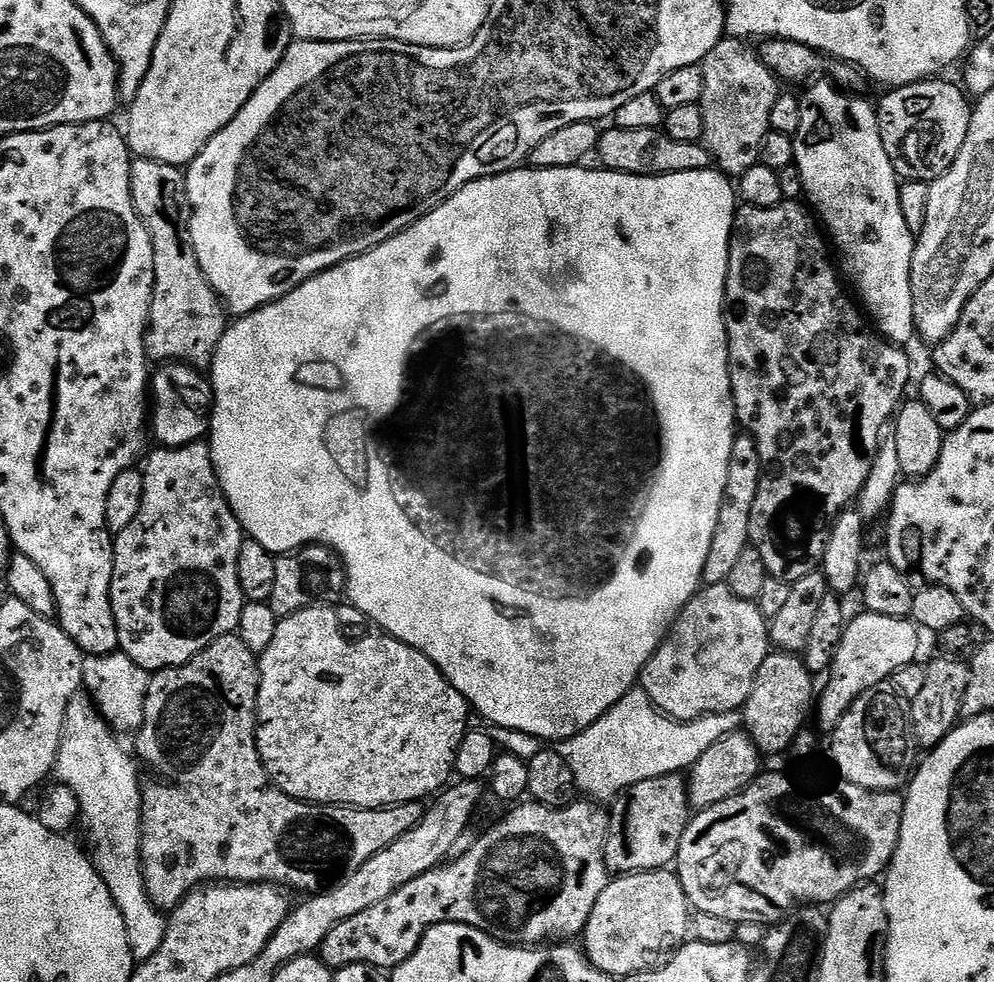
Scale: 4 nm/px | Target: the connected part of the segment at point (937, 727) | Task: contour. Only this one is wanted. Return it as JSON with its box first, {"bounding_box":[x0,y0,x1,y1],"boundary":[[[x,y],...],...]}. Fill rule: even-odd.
{"bounding_box":[908,654,970,749],"boundary":[[[939,654],[926,664],[926,683],[918,698],[910,701],[908,718],[912,722],[912,739],[921,749],[937,748],[961,723],[962,702],[970,686],[970,664],[959,656]]]}

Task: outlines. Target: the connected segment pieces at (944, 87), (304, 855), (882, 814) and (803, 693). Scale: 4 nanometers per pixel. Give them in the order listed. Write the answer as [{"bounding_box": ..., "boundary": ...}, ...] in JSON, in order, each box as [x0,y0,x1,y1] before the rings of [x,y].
[{"bounding_box":[876,78,973,181],"boundary":[[[929,78],[885,91],[880,104],[878,100],[876,117],[882,146],[886,146],[886,154],[890,154],[890,162],[901,181],[934,181],[946,174],[958,158],[972,125],[973,105],[965,89],[956,84],[947,84],[944,78]]]},{"bounding_box":[134,634,425,914],"boundary":[[[236,634],[218,638],[210,646],[206,646],[206,650],[199,652],[188,664],[183,664],[177,668],[167,668],[152,676],[152,681],[150,682],[148,693],[146,694],[144,721],[142,722],[139,732],[135,733],[134,736],[137,752],[135,752],[135,755],[142,765],[142,787],[140,790],[140,797],[142,798],[142,808],[140,810],[140,869],[142,870],[142,878],[144,879],[146,894],[150,898],[150,902],[155,908],[159,908],[160,911],[165,914],[171,913],[172,909],[180,905],[191,892],[195,892],[197,888],[209,882],[227,882],[229,884],[275,884],[285,890],[293,890],[292,888],[297,888],[298,891],[304,892],[300,894],[326,892],[329,888],[333,888],[338,882],[345,880],[350,874],[354,874],[354,870],[358,870],[358,866],[363,866],[365,862],[370,862],[370,858],[374,858],[374,854],[378,854],[378,850],[386,850],[386,846],[390,846],[390,842],[402,838],[402,834],[406,834],[406,830],[410,830],[410,826],[414,826],[424,816],[425,805],[418,800],[415,800],[414,802],[406,802],[405,804],[394,804],[387,808],[353,808],[351,806],[341,806],[338,804],[309,804],[307,800],[296,800],[292,796],[287,796],[281,788],[276,787],[276,785],[272,783],[272,778],[264,769],[264,763],[260,757],[258,746],[256,745],[256,699],[258,698],[259,689],[260,666],[257,653],[248,649],[246,642],[242,642],[239,635]]]},{"bounding_box":[674,772,904,926],"boundary":[[[780,772],[761,774],[738,795],[689,819],[674,871],[695,911],[732,924],[771,926],[793,906],[831,906],[851,888],[883,877],[896,853],[903,817],[904,796],[899,791],[875,792],[839,778],[795,780]]]},{"bounding_box":[742,651,814,757],"boundary":[[[769,651],[768,656],[758,666],[750,698],[742,709],[742,724],[756,748],[765,757],[776,756],[793,747],[796,736],[805,731],[804,724],[810,720],[814,708],[814,677],[806,670],[803,655],[795,652]]]}]

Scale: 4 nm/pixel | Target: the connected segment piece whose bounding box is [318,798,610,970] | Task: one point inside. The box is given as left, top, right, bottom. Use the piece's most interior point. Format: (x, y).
(533, 878)

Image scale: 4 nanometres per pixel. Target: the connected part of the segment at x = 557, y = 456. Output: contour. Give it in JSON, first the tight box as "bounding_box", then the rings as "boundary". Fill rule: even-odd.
{"bounding_box":[210,166,738,742],"boundary":[[[521,166],[521,167],[519,167],[519,168],[513,168],[513,169],[512,169],[512,171],[510,171],[510,172],[504,172],[504,173],[503,173],[503,174],[502,174],[502,175],[501,175],[501,176],[488,176],[488,177],[486,177],[486,179],[484,179],[484,180],[475,180],[475,181],[474,181],[474,182],[470,182],[470,183],[469,183],[469,184],[467,184],[467,186],[466,186],[466,187],[464,187],[464,188],[459,188],[459,190],[457,190],[457,192],[456,192],[456,193],[455,193],[455,194],[453,194],[453,196],[451,196],[451,198],[449,198],[449,200],[448,200],[448,201],[447,201],[447,202],[446,202],[446,203],[445,203],[445,204],[440,204],[440,205],[439,205],[439,206],[438,206],[438,207],[437,207],[437,208],[435,208],[435,210],[433,210],[433,212],[428,212],[428,213],[427,213],[427,214],[426,214],[426,215],[425,215],[425,216],[424,216],[424,217],[422,217],[422,218],[421,218],[421,220],[419,220],[419,221],[418,221],[418,222],[414,222],[414,223],[413,223],[413,224],[411,224],[411,225],[410,225],[410,226],[409,226],[409,228],[407,228],[407,229],[406,229],[406,230],[402,230],[402,231],[401,231],[401,232],[399,232],[399,233],[398,233],[398,234],[394,234],[394,238],[390,238],[390,239],[389,239],[389,240],[387,240],[387,241],[386,241],[386,242],[382,242],[382,243],[381,243],[381,244],[380,244],[380,245],[379,245],[379,246],[378,246],[378,247],[376,247],[376,248],[372,248],[372,249],[371,249],[371,250],[369,250],[369,251],[368,251],[368,252],[364,252],[364,253],[362,253],[362,255],[361,255],[361,256],[355,256],[355,257],[354,257],[354,258],[353,258],[353,260],[344,260],[344,261],[342,261],[342,263],[340,263],[340,264],[335,264],[335,266],[334,266],[334,267],[332,267],[332,268],[327,268],[327,270],[326,270],[326,271],[325,271],[325,272],[319,272],[319,273],[318,273],[318,275],[316,275],[316,276],[315,276],[315,277],[314,277],[314,278],[310,278],[310,279],[309,279],[309,280],[307,280],[307,281],[306,281],[306,282],[302,282],[302,286],[298,286],[298,287],[297,287],[297,288],[296,288],[296,289],[295,289],[295,290],[294,290],[294,291],[293,291],[293,292],[291,292],[291,293],[290,293],[290,294],[286,294],[286,295],[285,295],[285,296],[283,296],[283,297],[282,297],[282,299],[281,299],[281,300],[276,300],[276,301],[274,301],[274,303],[272,303],[272,304],[263,304],[263,306],[261,306],[261,307],[260,307],[260,309],[259,309],[259,310],[257,310],[257,311],[256,311],[256,312],[251,312],[251,313],[250,313],[250,314],[249,314],[249,316],[241,316],[241,317],[239,317],[239,319],[237,319],[237,320],[236,320],[236,321],[235,321],[235,323],[233,323],[233,324],[232,324],[232,325],[231,325],[231,326],[230,326],[230,327],[229,327],[229,328],[227,328],[227,330],[225,330],[225,332],[224,332],[224,337],[223,337],[223,338],[222,338],[222,342],[221,342],[221,343],[220,343],[220,345],[219,345],[219,346],[218,346],[218,350],[217,350],[217,351],[216,351],[216,357],[214,357],[214,358],[213,358],[213,359],[212,359],[212,363],[211,363],[211,365],[210,365],[210,373],[211,373],[211,372],[212,372],[212,376],[211,376],[211,375],[210,375],[210,383],[211,383],[211,385],[212,385],[212,423],[211,423],[211,425],[210,425],[210,447],[211,447],[211,450],[212,450],[212,461],[213,461],[213,462],[214,462],[214,466],[215,466],[215,467],[216,467],[216,476],[217,476],[217,478],[218,478],[218,479],[220,479],[220,488],[221,488],[221,490],[222,490],[222,491],[224,491],[224,497],[226,497],[226,498],[227,498],[227,499],[228,499],[228,505],[229,505],[229,506],[230,506],[230,507],[232,507],[232,512],[233,512],[233,513],[234,513],[234,515],[236,515],[236,517],[237,517],[237,518],[238,518],[238,522],[239,522],[239,523],[240,523],[240,526],[241,526],[241,528],[243,528],[243,529],[244,529],[244,531],[245,531],[245,533],[247,533],[247,535],[248,535],[248,536],[249,536],[249,537],[251,537],[251,539],[253,539],[253,540],[257,540],[257,541],[258,541],[258,542],[259,542],[259,544],[261,544],[261,545],[262,545],[262,546],[266,546],[266,550],[270,550],[270,551],[271,551],[271,552],[272,552],[272,553],[274,553],[274,554],[292,554],[292,553],[295,553],[295,552],[296,552],[296,551],[297,551],[297,550],[303,550],[303,549],[305,549],[305,548],[307,548],[307,547],[309,547],[309,546],[323,546],[323,547],[325,547],[325,548],[327,548],[327,549],[329,549],[329,550],[331,550],[331,551],[332,551],[332,552],[333,552],[333,553],[335,553],[335,555],[337,555],[337,556],[339,556],[339,557],[340,557],[340,563],[341,563],[341,565],[342,565],[342,567],[343,567],[343,569],[344,569],[344,575],[345,575],[345,577],[346,577],[346,585],[347,585],[347,584],[348,584],[348,596],[349,596],[349,597],[348,597],[348,596],[347,596],[347,599],[348,599],[348,600],[349,600],[349,601],[350,601],[350,603],[351,603],[351,605],[352,605],[352,607],[353,607],[353,608],[356,608],[356,609],[357,609],[357,610],[359,610],[359,612],[360,612],[360,613],[362,613],[362,614],[363,614],[363,616],[366,616],[366,617],[368,617],[368,619],[369,619],[369,620],[371,620],[371,621],[372,621],[372,623],[374,623],[374,624],[376,624],[376,625],[377,625],[377,626],[378,626],[378,627],[380,627],[380,629],[382,629],[382,631],[383,631],[383,632],[388,632],[388,633],[389,633],[389,634],[390,634],[390,635],[392,635],[392,636],[393,636],[393,637],[394,637],[394,638],[398,638],[398,639],[399,639],[399,640],[400,640],[400,641],[401,641],[401,642],[402,642],[402,643],[403,643],[403,644],[405,644],[405,645],[406,645],[406,646],[410,646],[410,647],[411,647],[411,648],[413,648],[413,649],[414,649],[414,650],[418,650],[418,651],[419,651],[419,652],[421,652],[421,653],[422,653],[422,654],[426,654],[426,658],[430,658],[430,662],[434,662],[434,666],[438,666],[438,670],[439,670],[439,671],[440,671],[440,673],[442,673],[442,674],[443,674],[443,675],[444,675],[444,676],[445,676],[445,677],[446,677],[446,679],[448,679],[448,681],[450,681],[450,683],[452,683],[452,685],[453,685],[453,686],[454,686],[454,690],[458,690],[458,694],[462,694],[462,695],[463,695],[463,696],[464,696],[464,699],[465,699],[465,700],[467,700],[467,701],[468,701],[468,703],[469,703],[469,705],[470,705],[470,708],[471,708],[471,711],[472,711],[472,712],[473,712],[473,713],[475,713],[475,715],[476,715],[476,712],[477,712],[477,714],[478,714],[478,715],[480,715],[480,716],[481,716],[481,718],[482,718],[482,719],[484,719],[484,722],[487,722],[487,723],[488,723],[488,724],[497,724],[497,725],[498,725],[498,726],[506,726],[506,727],[507,727],[507,728],[509,728],[509,729],[510,729],[510,730],[522,730],[522,734],[530,734],[530,735],[531,735],[531,736],[536,736],[536,737],[537,737],[537,738],[539,738],[539,740],[541,740],[541,741],[542,741],[542,742],[548,742],[548,740],[553,740],[553,742],[559,742],[559,741],[562,741],[562,740],[569,740],[569,739],[570,739],[570,738],[574,738],[574,737],[575,737],[575,736],[577,736],[577,734],[579,734],[579,732],[581,732],[581,731],[582,731],[582,730],[586,730],[586,729],[587,729],[587,728],[588,728],[588,727],[590,727],[590,725],[592,725],[592,724],[593,724],[593,723],[594,723],[594,722],[598,722],[598,718],[602,718],[602,714],[606,714],[606,713],[607,713],[607,712],[609,712],[609,710],[610,710],[610,709],[612,709],[612,708],[613,708],[613,706],[614,706],[614,705],[616,705],[616,704],[617,704],[617,703],[618,703],[618,701],[620,701],[620,700],[621,700],[621,698],[622,698],[622,697],[623,697],[623,696],[624,696],[624,695],[626,695],[626,694],[627,694],[627,692],[628,692],[628,691],[629,691],[629,690],[630,690],[630,689],[631,689],[631,688],[634,688],[634,687],[637,687],[637,684],[638,684],[638,681],[639,681],[639,679],[640,679],[640,672],[641,672],[641,671],[642,671],[642,670],[643,670],[643,668],[644,668],[644,667],[645,667],[645,666],[646,666],[646,662],[647,662],[647,661],[648,661],[648,660],[649,660],[649,659],[650,659],[650,657],[651,657],[651,656],[653,656],[653,655],[654,655],[654,653],[655,653],[655,652],[656,652],[656,650],[657,650],[657,648],[659,648],[659,646],[660,646],[660,643],[661,643],[661,642],[663,642],[663,640],[664,640],[664,638],[665,638],[665,636],[667,636],[667,635],[668,635],[668,630],[669,630],[669,628],[671,628],[671,626],[672,626],[672,624],[673,624],[673,622],[675,622],[675,620],[676,620],[676,617],[677,617],[677,616],[679,616],[679,615],[680,615],[680,610],[681,610],[681,608],[684,608],[684,607],[686,607],[686,605],[687,605],[687,604],[688,604],[688,603],[689,603],[689,602],[690,602],[690,598],[691,598],[691,597],[692,597],[692,596],[695,596],[695,595],[696,595],[696,593],[697,593],[697,592],[699,592],[699,591],[700,591],[700,589],[701,589],[701,587],[702,587],[702,581],[703,581],[703,578],[704,578],[704,567],[705,567],[705,566],[706,566],[706,556],[707,556],[707,555],[708,555],[708,554],[710,554],[710,542],[714,542],[714,530],[715,530],[715,529],[716,529],[716,527],[717,527],[717,526],[718,526],[718,514],[719,514],[719,513],[720,513],[720,507],[721,507],[721,506],[722,506],[722,498],[723,498],[723,497],[724,497],[724,491],[725,491],[725,490],[726,490],[726,474],[727,474],[727,473],[728,473],[728,471],[729,471],[729,470],[730,470],[730,450],[731,450],[731,449],[732,449],[732,443],[733,443],[733,442],[735,442],[735,441],[736,441],[736,437],[737,437],[737,435],[738,435],[738,421],[737,421],[737,419],[736,419],[736,403],[735,403],[735,402],[734,402],[734,398],[733,398],[733,397],[732,397],[732,379],[731,379],[731,378],[730,378],[730,374],[729,374],[729,373],[728,373],[728,331],[727,331],[727,330],[726,330],[726,326],[725,326],[725,325],[724,325],[724,291],[725,291],[725,290],[726,290],[726,278],[727,278],[727,277],[728,277],[728,247],[729,247],[729,246],[730,246],[730,238],[731,238],[731,237],[732,237],[732,223],[733,223],[733,222],[734,222],[734,218],[735,218],[735,217],[736,217],[736,210],[737,210],[737,207],[738,207],[738,192],[737,192],[737,189],[736,189],[736,188],[735,188],[735,187],[734,187],[734,184],[733,184],[733,181],[732,181],[732,180],[731,180],[731,179],[729,179],[729,177],[727,177],[727,176],[725,176],[725,175],[724,175],[724,173],[723,173],[723,172],[721,172],[721,171],[719,171],[719,170],[713,170],[713,169],[712,169],[712,168],[703,168],[703,169],[702,169],[702,170],[690,170],[690,171],[689,171],[689,172],[675,172],[675,173],[674,173],[674,174],[666,174],[666,175],[665,175],[665,176],[631,176],[631,175],[630,175],[630,174],[622,174],[622,173],[621,173],[621,172],[609,172],[609,171],[607,171],[607,170],[601,170],[601,169],[600,169],[600,168],[599,168],[599,167],[596,167],[596,166],[577,166],[577,167],[574,167],[574,168],[533,168],[533,167],[531,167],[531,166]]]}

